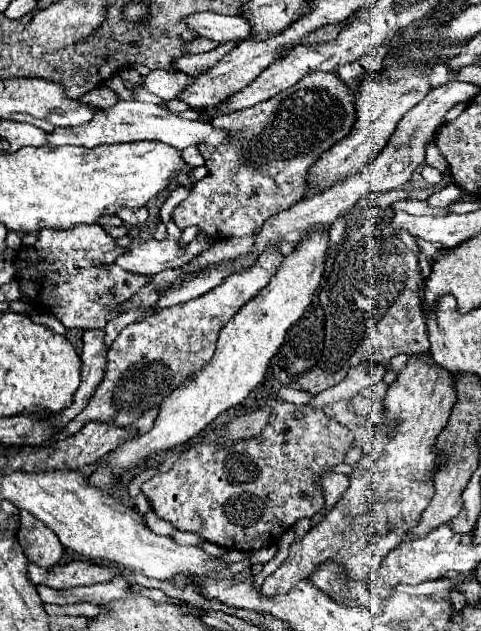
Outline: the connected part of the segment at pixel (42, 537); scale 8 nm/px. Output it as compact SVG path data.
M26 510L20 512L20 530L18 542L26 554L26 558L42 568L54 568L64 554L64 546L58 536L46 528L40 520L36 520Z

